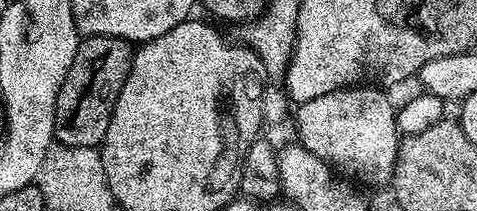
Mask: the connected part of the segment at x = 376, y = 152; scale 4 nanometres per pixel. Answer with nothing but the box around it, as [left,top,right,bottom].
[295,84,399,186]

